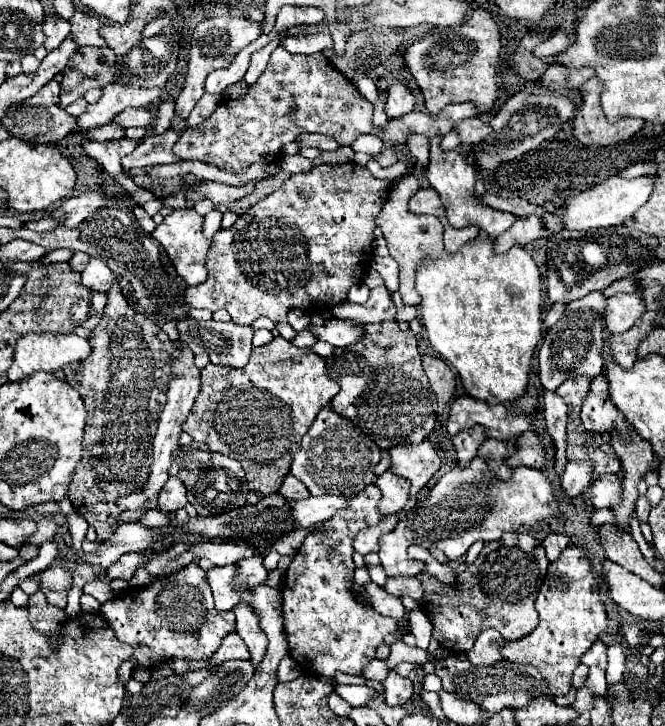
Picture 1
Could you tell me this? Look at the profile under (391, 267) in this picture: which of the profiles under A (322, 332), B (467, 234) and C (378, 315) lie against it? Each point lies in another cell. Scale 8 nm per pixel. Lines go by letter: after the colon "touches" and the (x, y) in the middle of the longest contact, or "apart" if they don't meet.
A: apart
B: apart
C: touches (388, 290)

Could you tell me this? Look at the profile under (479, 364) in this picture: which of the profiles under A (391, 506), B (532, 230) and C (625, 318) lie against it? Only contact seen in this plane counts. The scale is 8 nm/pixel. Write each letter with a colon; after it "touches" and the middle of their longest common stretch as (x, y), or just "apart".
A: apart
B: touches (506, 251)
C: apart

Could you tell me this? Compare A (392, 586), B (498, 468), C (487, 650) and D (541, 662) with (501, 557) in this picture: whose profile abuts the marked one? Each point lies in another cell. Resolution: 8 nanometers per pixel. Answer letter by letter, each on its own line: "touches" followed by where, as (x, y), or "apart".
A: touches (420, 586)
B: apart
C: touches (485, 630)
D: touches (534, 608)

